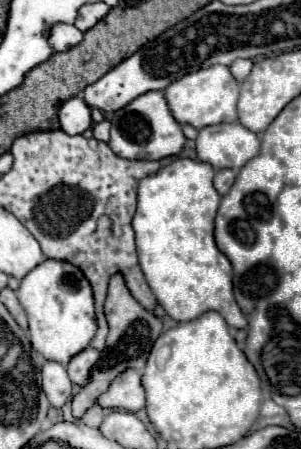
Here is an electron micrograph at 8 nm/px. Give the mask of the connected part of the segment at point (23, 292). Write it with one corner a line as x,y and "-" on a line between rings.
45,260
37,264
17,290
17,298
29,318
29,336
33,348
47,360
69,362
69,358
89,346
95,336
95,310
93,292
83,272
61,260

